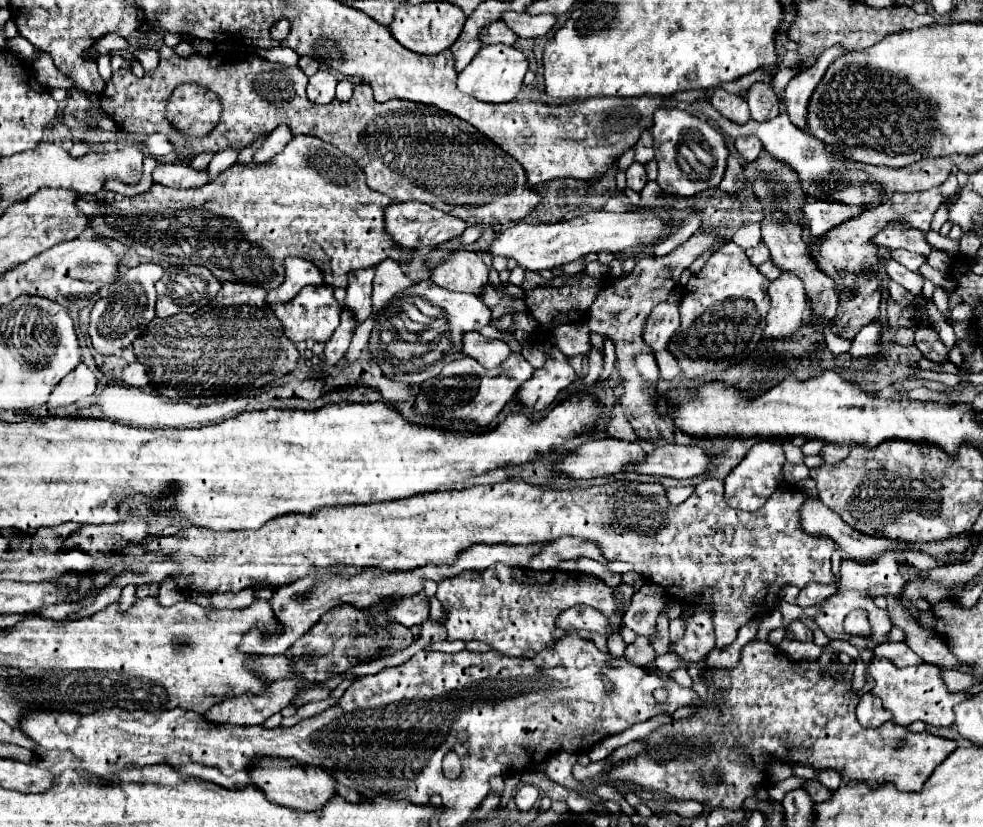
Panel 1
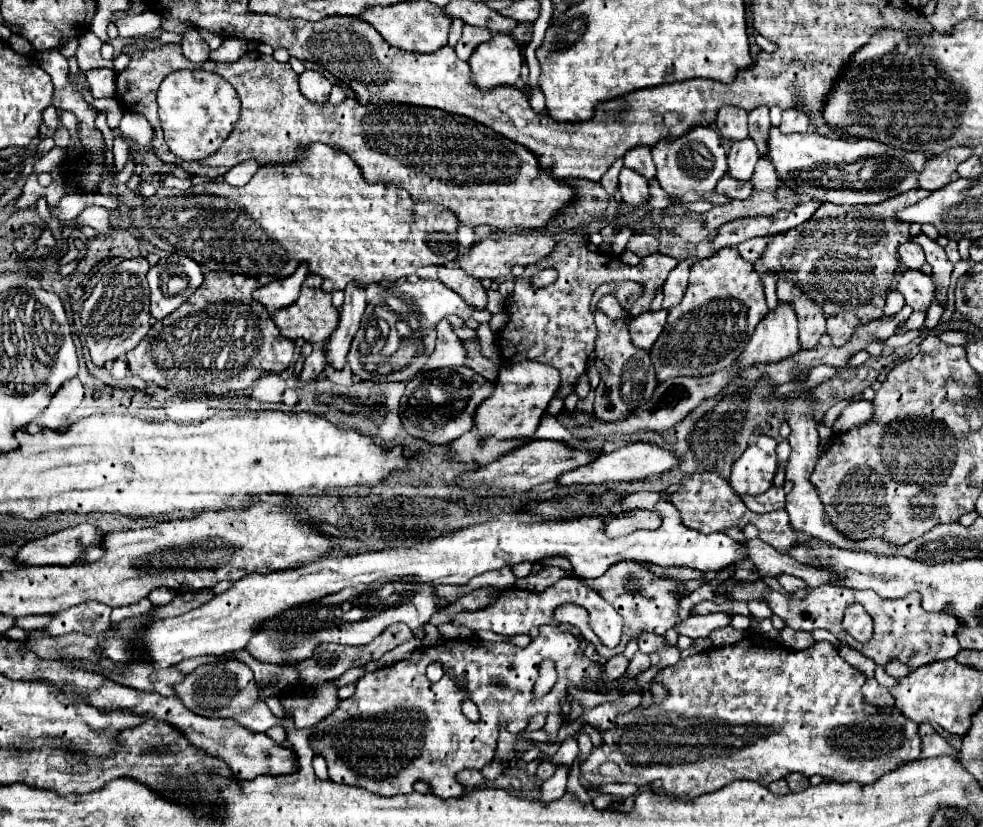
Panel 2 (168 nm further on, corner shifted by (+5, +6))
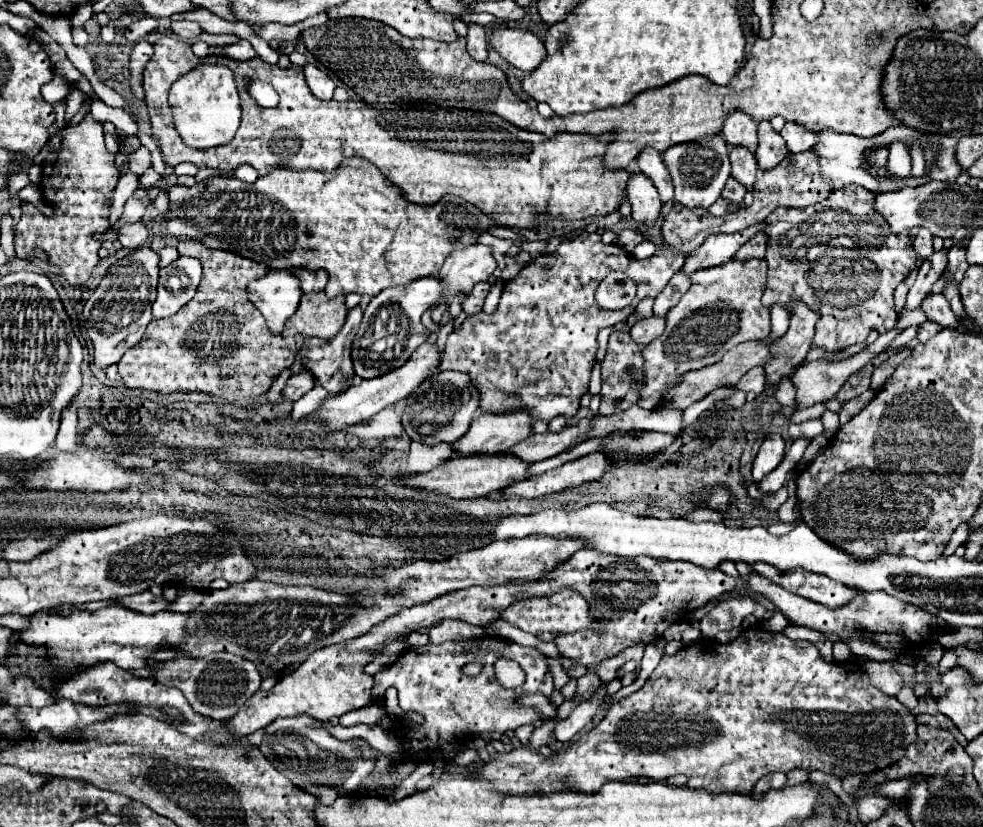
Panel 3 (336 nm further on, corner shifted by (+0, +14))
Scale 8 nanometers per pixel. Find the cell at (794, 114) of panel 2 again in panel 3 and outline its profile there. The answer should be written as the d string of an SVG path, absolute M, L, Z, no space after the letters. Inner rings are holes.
M791 122L785 124L785 128L781 130L781 136L785 138L791 154L805 152L817 144L817 136L813 132L809 132L807 128L803 128L799 124L791 124Z

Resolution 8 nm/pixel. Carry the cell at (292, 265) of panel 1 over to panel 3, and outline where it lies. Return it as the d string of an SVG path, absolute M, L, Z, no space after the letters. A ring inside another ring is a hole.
M273 270L263 278L249 282L249 300L265 316L267 328L273 334L281 334L287 318L297 310L301 288L299 280L289 270Z

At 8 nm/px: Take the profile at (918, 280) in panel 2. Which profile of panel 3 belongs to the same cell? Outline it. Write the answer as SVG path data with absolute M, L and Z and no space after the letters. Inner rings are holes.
M931 294L931 296L927 296L923 300L921 308L923 308L923 312L927 314L927 318L931 322L937 322L943 328L951 328L951 330L959 328L959 318L951 312L951 306L947 304L947 300L945 300L943 294Z

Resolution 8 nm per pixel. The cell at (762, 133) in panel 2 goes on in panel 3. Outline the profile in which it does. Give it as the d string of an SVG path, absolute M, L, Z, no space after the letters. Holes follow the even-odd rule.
M761 122L759 124L759 148L755 152L757 164L761 170L771 170L775 168L775 164L779 164L785 156L787 156L787 144L781 138L781 134L777 134L769 122Z

